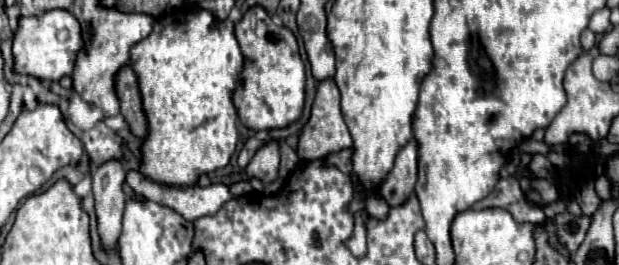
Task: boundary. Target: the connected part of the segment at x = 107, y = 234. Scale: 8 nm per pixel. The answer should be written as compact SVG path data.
M109 160L93 174L97 228L105 248L113 248L121 234L121 216L127 202L127 194L123 192L125 174L121 160Z

